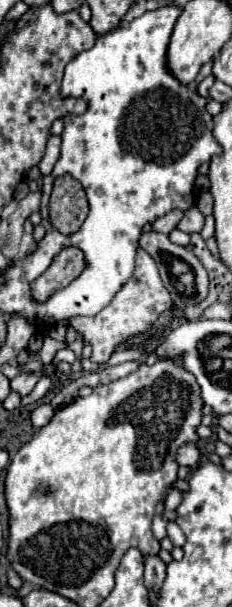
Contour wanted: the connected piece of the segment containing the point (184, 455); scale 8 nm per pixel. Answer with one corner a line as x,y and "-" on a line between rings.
185,443
183,447
179,447
177,457
175,457
175,461
179,465
187,465
187,467
195,467
199,463
199,459
201,459
201,453
195,443

